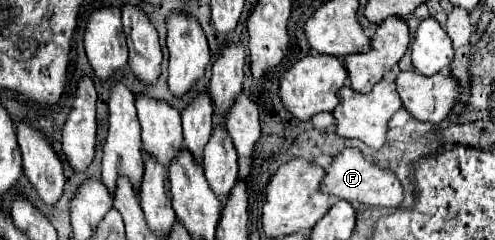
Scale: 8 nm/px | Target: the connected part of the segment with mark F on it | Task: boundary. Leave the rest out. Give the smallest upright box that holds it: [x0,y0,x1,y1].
[321,149,403,207]

